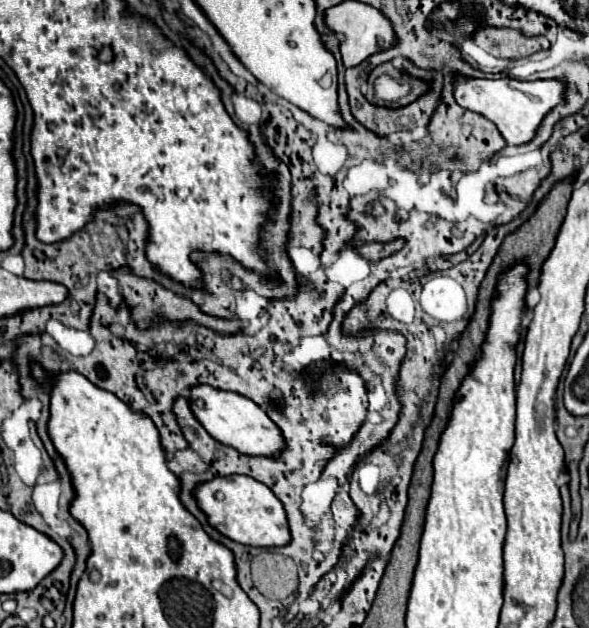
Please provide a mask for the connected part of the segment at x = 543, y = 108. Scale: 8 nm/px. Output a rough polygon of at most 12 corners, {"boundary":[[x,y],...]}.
{"boundary":[[454,77],[460,107],[510,145],[536,137],[566,81]]}

